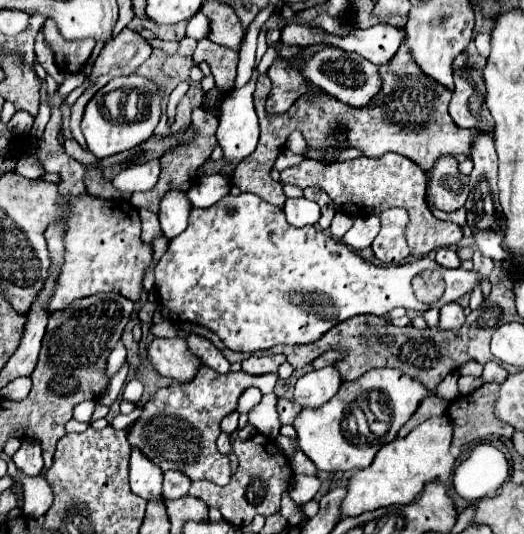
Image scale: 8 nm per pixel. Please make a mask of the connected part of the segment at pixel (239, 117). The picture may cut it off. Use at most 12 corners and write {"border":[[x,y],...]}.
{"border":[[258,35],[252,79],[226,93],[216,141],[230,177],[258,145],[252,93],[268,49]]}

